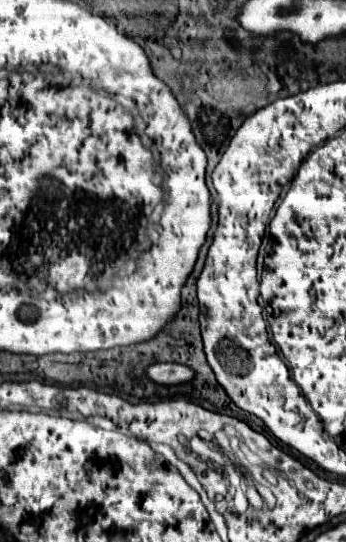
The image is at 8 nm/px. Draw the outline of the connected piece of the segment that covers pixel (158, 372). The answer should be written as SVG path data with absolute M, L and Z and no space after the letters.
M152 363L150 367L146 367L146 375L160 385L178 385L190 381L194 377L194 371L178 363Z

